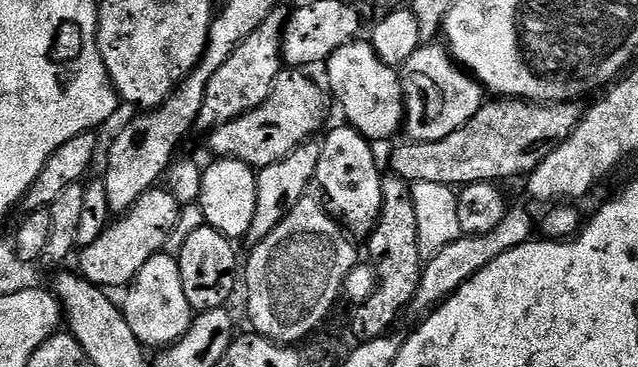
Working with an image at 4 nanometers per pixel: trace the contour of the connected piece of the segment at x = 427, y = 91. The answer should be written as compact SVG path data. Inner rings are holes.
M439 42L422 45L402 68L404 121L402 131L411 142L442 141L462 129L486 102L485 88L454 62L447 46Z

